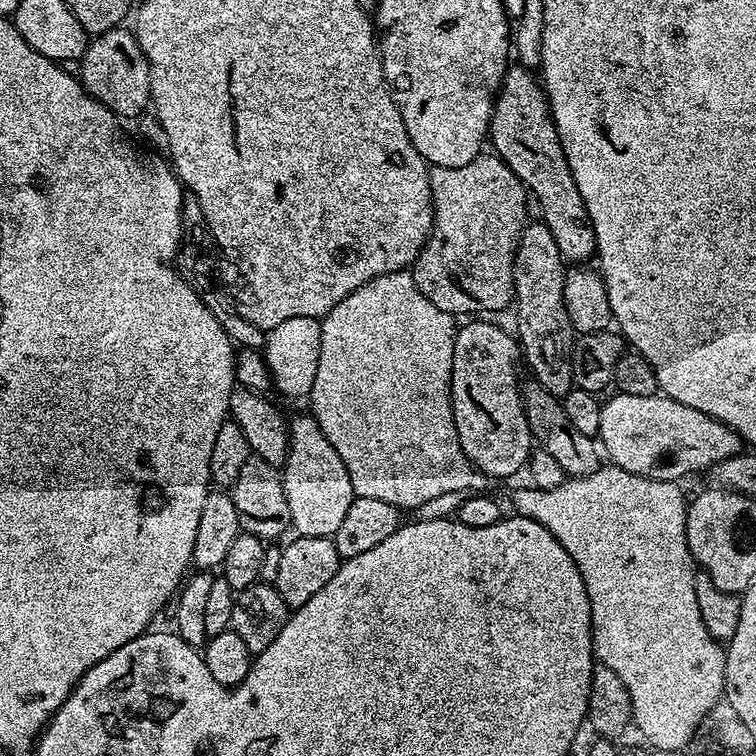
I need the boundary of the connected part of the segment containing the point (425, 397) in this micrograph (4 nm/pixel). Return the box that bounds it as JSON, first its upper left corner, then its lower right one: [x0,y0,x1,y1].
[310,271,490,510]

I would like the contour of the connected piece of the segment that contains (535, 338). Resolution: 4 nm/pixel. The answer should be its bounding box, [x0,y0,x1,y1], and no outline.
[513,220,574,398]

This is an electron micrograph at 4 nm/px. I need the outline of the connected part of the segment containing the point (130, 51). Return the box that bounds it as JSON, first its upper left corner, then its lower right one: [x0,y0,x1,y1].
[78,26,152,118]

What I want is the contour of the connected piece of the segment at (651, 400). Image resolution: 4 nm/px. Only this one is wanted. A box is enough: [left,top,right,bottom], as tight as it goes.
[598,391,745,482]

